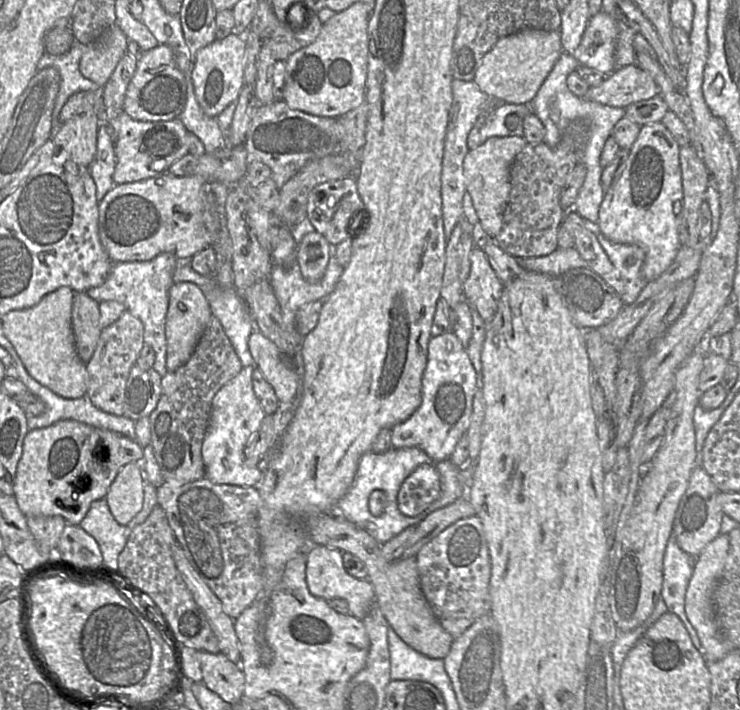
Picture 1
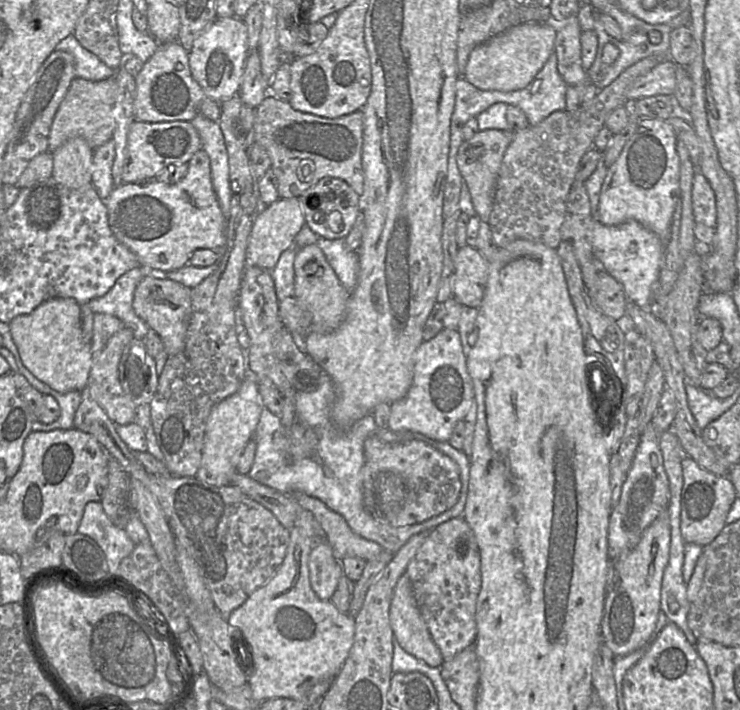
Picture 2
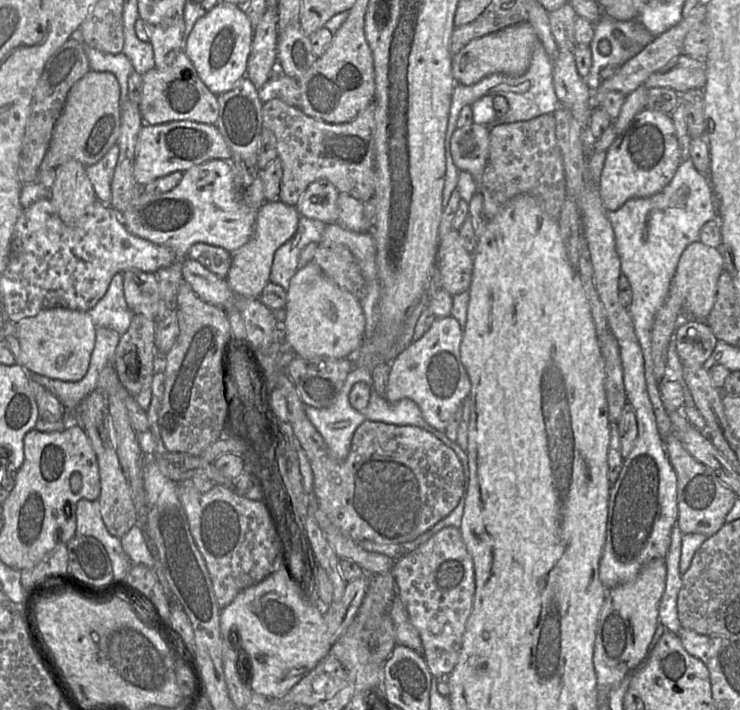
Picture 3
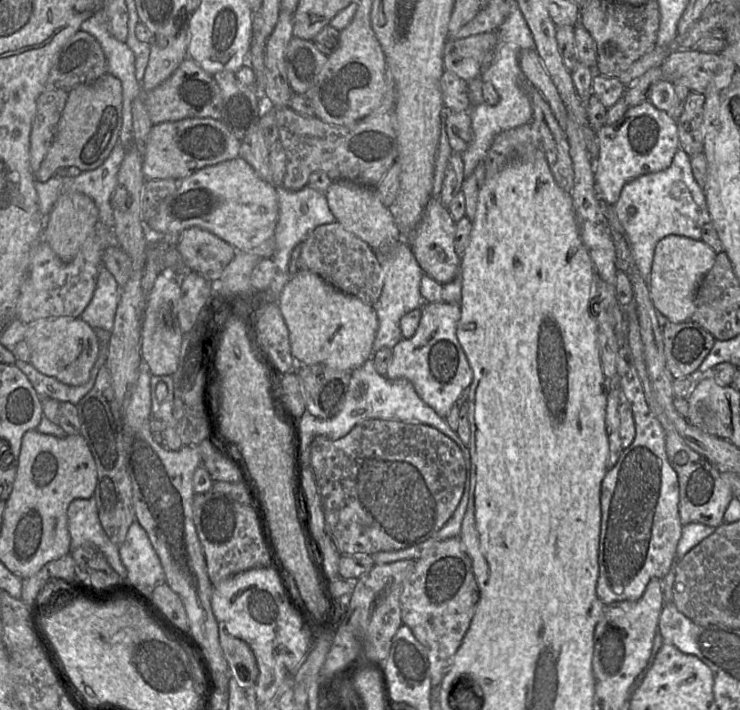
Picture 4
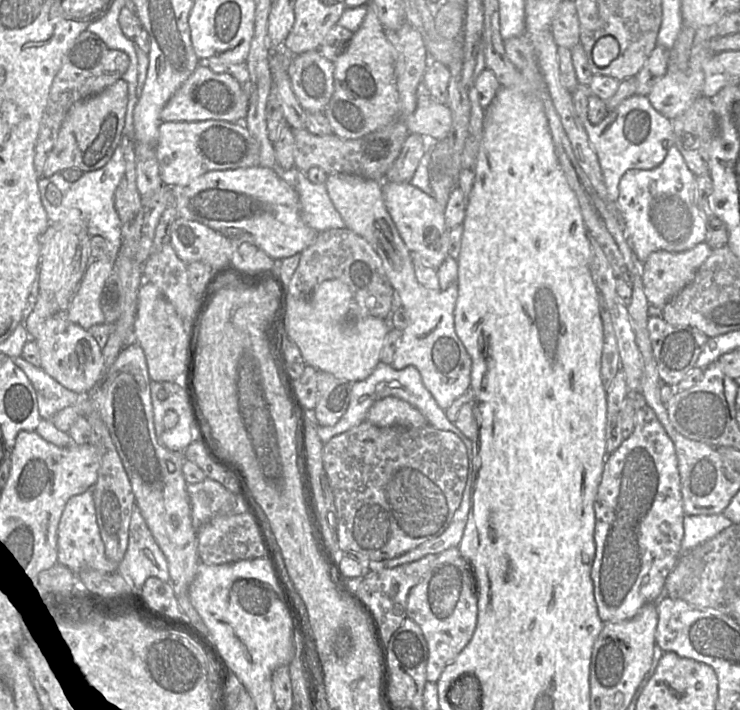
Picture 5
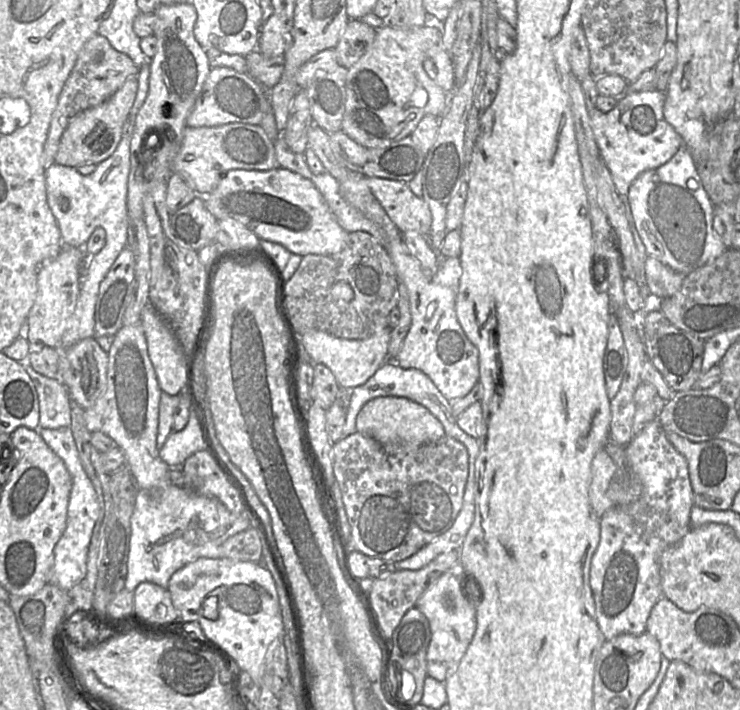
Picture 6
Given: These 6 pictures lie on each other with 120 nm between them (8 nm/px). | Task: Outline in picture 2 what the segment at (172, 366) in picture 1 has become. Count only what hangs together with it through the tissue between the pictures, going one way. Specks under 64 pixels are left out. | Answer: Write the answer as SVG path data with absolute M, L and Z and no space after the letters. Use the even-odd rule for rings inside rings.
M147 273L135 288L133 310L152 331L159 335L168 357L180 353L185 347L185 336L191 312L190 292L191 288L156 273Z

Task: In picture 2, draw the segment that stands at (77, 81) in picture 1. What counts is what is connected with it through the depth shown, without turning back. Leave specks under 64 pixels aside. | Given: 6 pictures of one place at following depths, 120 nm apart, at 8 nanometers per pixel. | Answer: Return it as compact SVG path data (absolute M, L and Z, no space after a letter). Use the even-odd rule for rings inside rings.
M73 34L61 40L55 50L70 53L75 59L75 78L100 81L114 77L116 70L108 67L96 55L81 46Z

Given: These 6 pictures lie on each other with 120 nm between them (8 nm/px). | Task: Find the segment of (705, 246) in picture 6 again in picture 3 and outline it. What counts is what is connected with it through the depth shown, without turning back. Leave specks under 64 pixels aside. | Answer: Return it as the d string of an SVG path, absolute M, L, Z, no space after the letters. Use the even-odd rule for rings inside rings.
M692 160L680 163L670 183L659 193L649 198L633 198L628 200L620 209L607 212L615 236L616 250L620 259L621 274L630 283L632 301L628 308L632 319L636 338L640 345L643 363L646 368L652 368L652 327L658 309L665 301L675 268L684 250L691 243L700 240L702 227L716 219L715 198L708 176L699 173Z

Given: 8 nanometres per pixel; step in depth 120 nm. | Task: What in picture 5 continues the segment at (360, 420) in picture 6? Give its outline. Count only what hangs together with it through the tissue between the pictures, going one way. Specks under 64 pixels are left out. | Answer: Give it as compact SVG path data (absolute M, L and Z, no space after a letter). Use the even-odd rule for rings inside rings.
M385 397L376 401L369 408L365 421L377 427L420 428L429 425L418 409L396 397Z

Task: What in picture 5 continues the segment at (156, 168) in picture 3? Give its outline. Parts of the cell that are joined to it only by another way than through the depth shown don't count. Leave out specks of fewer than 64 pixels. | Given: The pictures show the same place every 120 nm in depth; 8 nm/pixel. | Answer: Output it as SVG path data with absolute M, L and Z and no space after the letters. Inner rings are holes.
M213 119L194 122L161 121L155 154L163 184L184 187L211 170L258 166L260 146L243 122Z

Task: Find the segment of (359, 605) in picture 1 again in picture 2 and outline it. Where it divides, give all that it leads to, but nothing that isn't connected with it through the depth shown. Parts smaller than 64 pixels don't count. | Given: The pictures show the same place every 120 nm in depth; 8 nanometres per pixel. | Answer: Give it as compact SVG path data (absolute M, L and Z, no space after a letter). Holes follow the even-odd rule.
M328 542L314 544L309 556L309 575L314 593L323 601L331 601L344 573Z

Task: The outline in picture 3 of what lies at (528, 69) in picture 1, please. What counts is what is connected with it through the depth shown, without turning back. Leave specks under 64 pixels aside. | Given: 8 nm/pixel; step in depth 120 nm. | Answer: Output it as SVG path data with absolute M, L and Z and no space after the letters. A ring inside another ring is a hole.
M528 22L514 24L492 34L473 39L452 56L453 77L457 84L470 86L494 73L520 76L528 70L535 44L538 42L536 31Z

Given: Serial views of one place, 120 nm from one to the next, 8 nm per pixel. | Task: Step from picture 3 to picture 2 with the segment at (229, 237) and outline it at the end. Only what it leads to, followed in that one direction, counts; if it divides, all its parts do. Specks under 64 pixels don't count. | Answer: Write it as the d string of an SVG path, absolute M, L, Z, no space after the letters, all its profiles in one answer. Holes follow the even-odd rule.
M203 148L188 162L185 176L174 184L155 179L122 183L105 200L108 222L115 238L131 250L150 273L164 274L186 264L198 249L226 247L226 218L214 192L210 159Z

